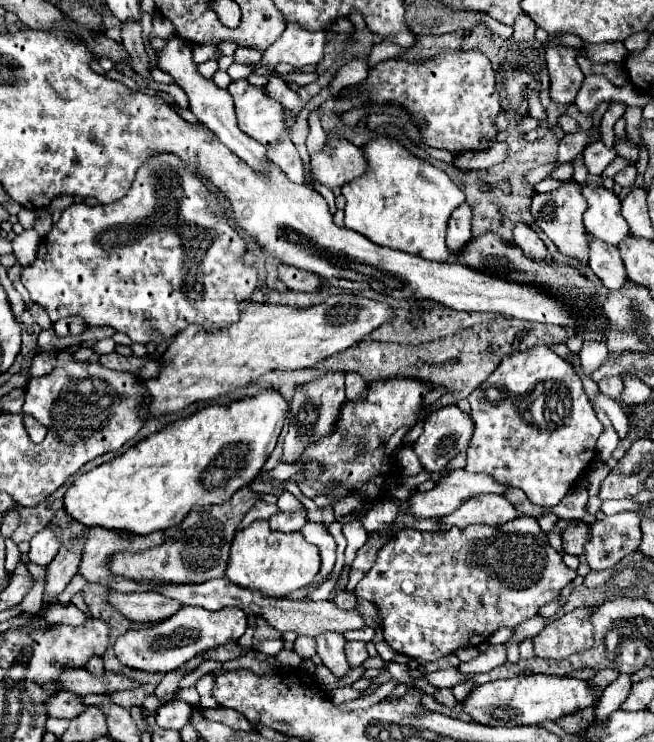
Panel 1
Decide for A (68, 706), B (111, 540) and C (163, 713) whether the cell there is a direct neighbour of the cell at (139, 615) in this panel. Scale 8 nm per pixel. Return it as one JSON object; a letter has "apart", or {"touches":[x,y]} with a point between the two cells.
{"A":"apart","B":{"touches":[131,592]},"C":"apart"}

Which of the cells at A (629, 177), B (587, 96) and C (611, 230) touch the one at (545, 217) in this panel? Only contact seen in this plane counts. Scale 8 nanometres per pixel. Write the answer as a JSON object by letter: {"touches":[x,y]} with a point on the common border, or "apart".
{"A":"apart","B":"apart","C":{"touches":[583,213]}}

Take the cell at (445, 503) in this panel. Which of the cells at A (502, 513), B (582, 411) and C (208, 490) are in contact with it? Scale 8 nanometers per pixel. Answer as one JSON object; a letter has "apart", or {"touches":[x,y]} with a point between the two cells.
{"A":{"touches":[468,499]},"B":{"touches":[487,474]},"C":"apart"}

